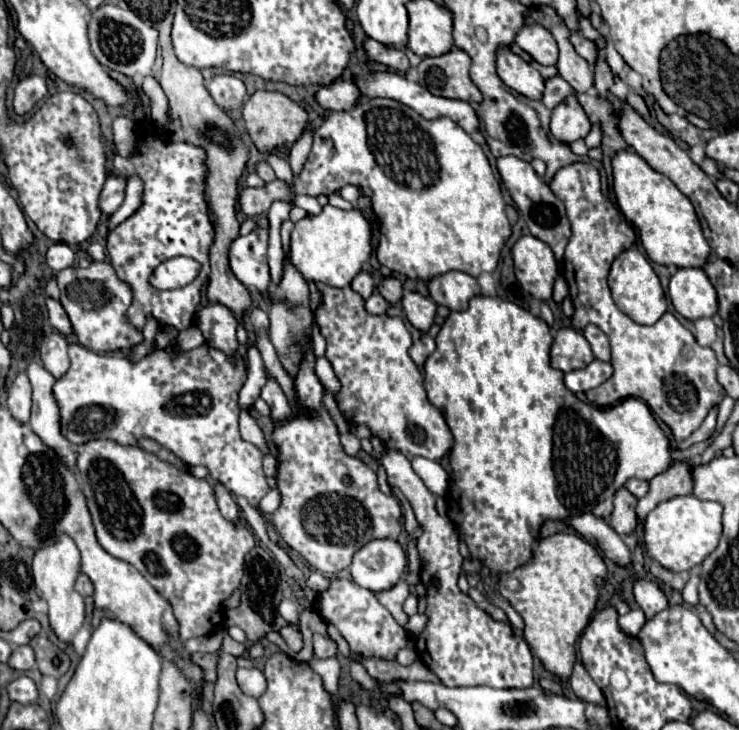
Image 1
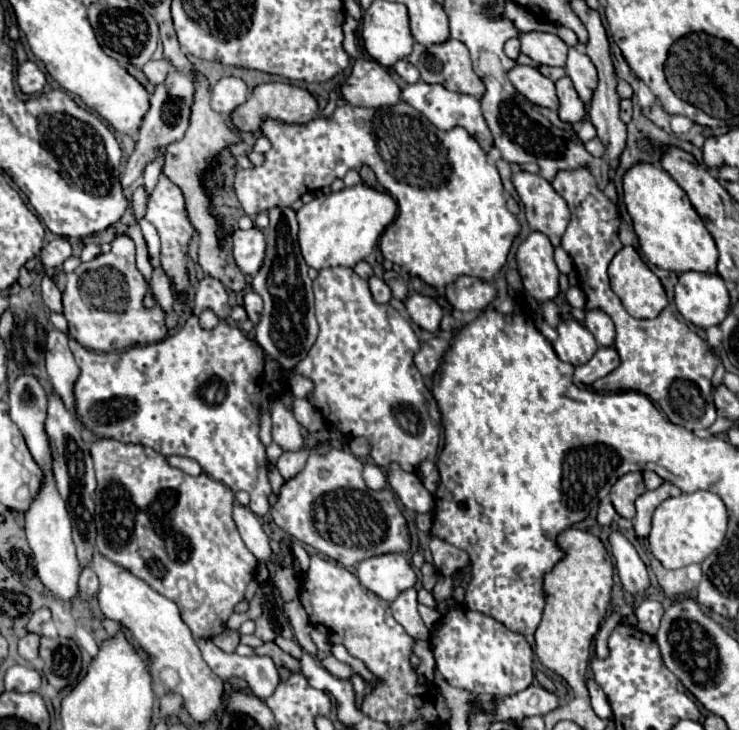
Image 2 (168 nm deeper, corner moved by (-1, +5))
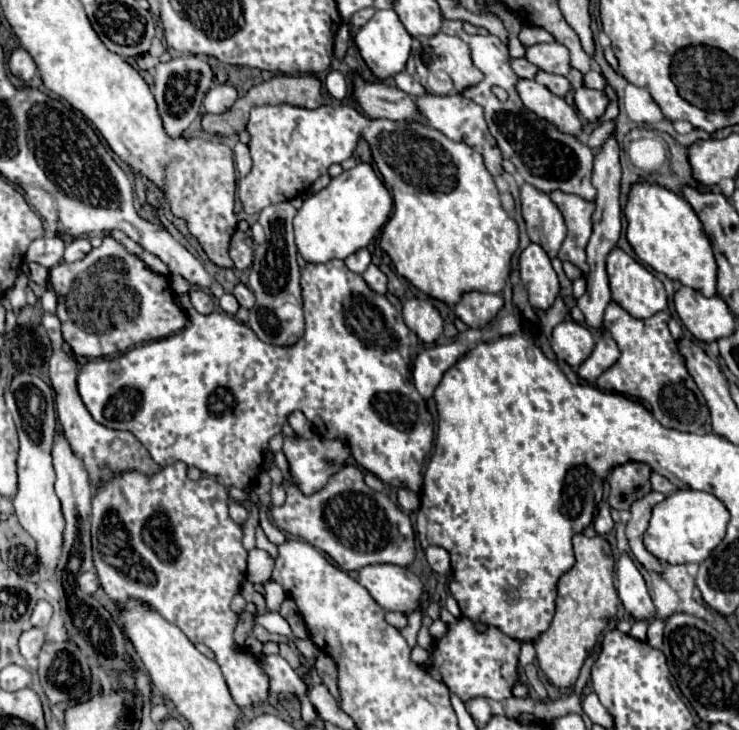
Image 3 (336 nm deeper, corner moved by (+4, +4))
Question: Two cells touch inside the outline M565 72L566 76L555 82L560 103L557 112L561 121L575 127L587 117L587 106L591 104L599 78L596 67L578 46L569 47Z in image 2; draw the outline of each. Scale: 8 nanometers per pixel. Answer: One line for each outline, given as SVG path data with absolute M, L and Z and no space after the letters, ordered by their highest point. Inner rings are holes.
M569 47L565 66L566 76L570 77L578 93L578 97L588 106L591 104L594 92L597 89L599 78L588 55L584 54L582 47Z
M564 76L558 79L555 82L555 89L560 103L557 111L559 118L575 127L587 117L588 107L578 97L570 77Z

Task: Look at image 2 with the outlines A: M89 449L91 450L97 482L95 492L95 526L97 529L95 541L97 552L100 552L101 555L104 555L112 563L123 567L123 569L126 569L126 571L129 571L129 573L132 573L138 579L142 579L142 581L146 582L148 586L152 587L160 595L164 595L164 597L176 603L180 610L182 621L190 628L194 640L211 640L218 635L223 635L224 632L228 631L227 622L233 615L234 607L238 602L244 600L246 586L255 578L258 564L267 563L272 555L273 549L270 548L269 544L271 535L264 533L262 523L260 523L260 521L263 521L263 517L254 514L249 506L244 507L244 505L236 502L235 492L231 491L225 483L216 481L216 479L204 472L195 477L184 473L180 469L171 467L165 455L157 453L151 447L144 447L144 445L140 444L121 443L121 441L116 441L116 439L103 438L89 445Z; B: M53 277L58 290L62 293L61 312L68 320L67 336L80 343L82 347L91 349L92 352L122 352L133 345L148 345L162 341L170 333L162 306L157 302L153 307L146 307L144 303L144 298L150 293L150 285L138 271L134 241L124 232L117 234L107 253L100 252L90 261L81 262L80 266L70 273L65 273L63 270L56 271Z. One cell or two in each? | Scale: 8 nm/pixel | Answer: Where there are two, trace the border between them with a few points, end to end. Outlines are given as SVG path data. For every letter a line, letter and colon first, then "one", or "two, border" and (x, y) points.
A: two, border (235, 501), (232, 508), (232, 520), (247, 550), (259, 563)
B: one

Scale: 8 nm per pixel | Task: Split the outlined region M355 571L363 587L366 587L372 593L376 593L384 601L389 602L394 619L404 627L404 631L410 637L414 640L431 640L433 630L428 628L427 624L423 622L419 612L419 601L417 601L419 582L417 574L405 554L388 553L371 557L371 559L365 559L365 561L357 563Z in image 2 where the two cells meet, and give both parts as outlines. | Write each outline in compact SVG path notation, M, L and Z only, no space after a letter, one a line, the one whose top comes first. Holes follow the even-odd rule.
M402 553L377 555L357 563L360 584L384 601L393 602L410 588L418 587L417 574L407 556Z
M418 587L400 592L400 596L393 602L389 602L392 615L404 631L414 640L430 641L433 630L421 619L419 601L417 601Z

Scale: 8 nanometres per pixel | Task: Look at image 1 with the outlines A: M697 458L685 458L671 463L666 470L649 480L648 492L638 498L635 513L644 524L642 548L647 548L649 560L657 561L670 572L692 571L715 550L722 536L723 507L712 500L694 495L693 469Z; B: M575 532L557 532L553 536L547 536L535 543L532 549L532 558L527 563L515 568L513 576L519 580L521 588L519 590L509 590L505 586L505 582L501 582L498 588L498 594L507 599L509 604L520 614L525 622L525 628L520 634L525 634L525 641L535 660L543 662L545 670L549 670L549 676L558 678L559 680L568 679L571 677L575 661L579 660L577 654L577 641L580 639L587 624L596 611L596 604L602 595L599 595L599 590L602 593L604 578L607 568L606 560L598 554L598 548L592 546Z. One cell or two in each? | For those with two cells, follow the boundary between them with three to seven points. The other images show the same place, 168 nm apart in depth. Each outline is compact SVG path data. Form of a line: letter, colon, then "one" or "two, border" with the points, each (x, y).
A: two, border (693, 494), (675, 495), (663, 499), (646, 515), (643, 521)
B: one

